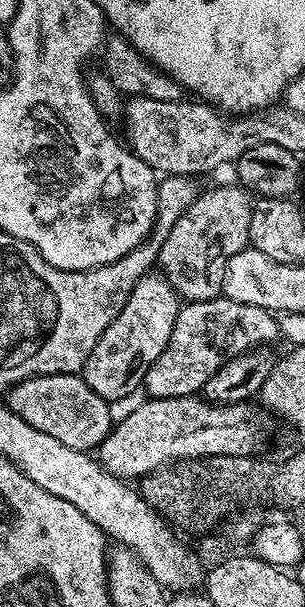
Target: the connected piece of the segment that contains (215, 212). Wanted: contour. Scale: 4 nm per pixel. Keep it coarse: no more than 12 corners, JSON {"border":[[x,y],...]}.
{"border":[[203,189],[157,265],[179,299],[219,297],[250,246],[252,198]]}

